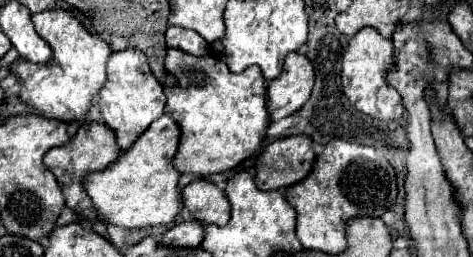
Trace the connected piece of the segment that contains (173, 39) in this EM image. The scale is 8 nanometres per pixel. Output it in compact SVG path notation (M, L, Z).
M178 26L168 28L166 44L168 46L178 46L178 48L194 54L194 56L206 56L208 54L208 42L198 32L178 28Z

